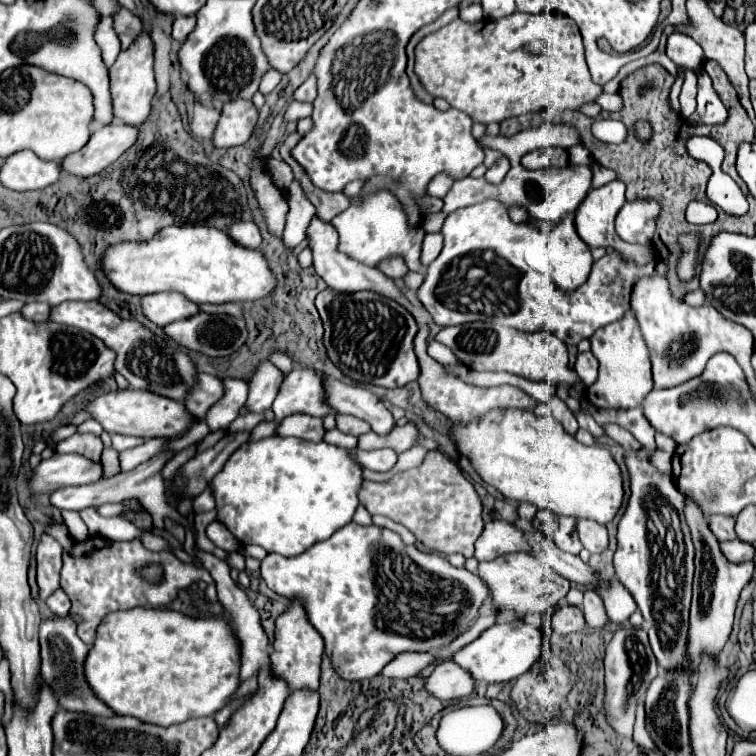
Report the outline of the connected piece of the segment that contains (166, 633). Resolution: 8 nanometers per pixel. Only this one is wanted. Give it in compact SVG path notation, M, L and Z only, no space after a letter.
M134 607L128 611L116 611L116 613L106 615L98 627L94 647L90 649L84 667L86 667L86 679L88 679L90 687L94 689L94 693L100 699L104 699L106 705L110 705L114 711L118 711L118 715L130 715L130 717L136 717L140 721L148 721L148 723L164 725L164 727L184 723L184 721L194 719L194 717L214 715L216 711L220 711L224 705L228 705L232 701L232 697L236 695L236 691L240 687L240 647L236 647L236 635L232 635L232 631L228 631L228 623L224 623L222 619L196 619L196 617L188 617L184 613L168 611L168 609Z

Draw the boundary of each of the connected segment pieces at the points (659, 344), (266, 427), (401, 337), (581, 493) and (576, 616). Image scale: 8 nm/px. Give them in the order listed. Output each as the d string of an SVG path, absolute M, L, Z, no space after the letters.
M650 275L640 279L632 291L632 309L636 313L638 325L650 349L652 359L652 375L656 389L668 389L674 385L682 385L688 379L698 377L706 361L718 353L726 351L736 357L736 361L750 371L750 357L754 349L754 339L748 329L730 319L724 319L720 311L712 305L690 307L686 303L676 301L670 295L668 281L660 275Z
M261 422L251 432L249 441L256 441L256 440L260 440L260 439L272 436L274 432L275 432L274 422Z
M326 289L316 297L316 309L324 321L324 347L328 359L346 377L384 389L404 387L418 379L420 369L412 349L412 339L418 327L414 317L396 301L374 295L372 291L338 293Z
M516 409L492 411L484 415L484 419L466 427L452 423L452 431L456 437L458 451L472 461L474 469L484 479L484 483L494 485L502 495L510 499L528 501L534 503L538 509L548 509L558 515L594 519L602 525L612 521L618 509L622 507L622 499L624 499L622 471L618 463L612 459L610 451L606 447L598 447L598 445L586 447L578 443L552 417L536 417L532 411L516 411Z
M568 603L562 605L558 611L554 611L544 623L544 631L548 635L568 635L574 631L582 631L584 627L586 623L584 623L582 611Z

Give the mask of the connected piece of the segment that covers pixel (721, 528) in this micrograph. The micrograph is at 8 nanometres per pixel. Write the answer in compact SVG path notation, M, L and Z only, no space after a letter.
M712 515L710 517L710 529L720 541L732 541L738 537L734 531L734 525L736 525L734 517L728 517L728 515Z

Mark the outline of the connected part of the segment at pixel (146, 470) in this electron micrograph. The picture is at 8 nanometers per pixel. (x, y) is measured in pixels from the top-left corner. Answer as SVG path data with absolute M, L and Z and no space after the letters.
M160 453L156 455L154 459L150 459L148 463L142 463L138 465L136 469L128 471L128 473L118 473L116 477L110 477L110 479L102 479L102 481L96 481L96 483L90 483L90 485L80 485L80 487L60 487L52 493L50 497L50 503L56 507L56 509L74 509L74 511L80 511L84 507L98 507L102 503L118 503L118 501L126 501L126 499L140 499L142 505L148 509L148 513L152 513L152 517L156 519L156 523L160 525L160 521L164 517L170 517L174 521L178 521L178 513L166 505L164 501L164 479L160 477L160 469L164 467L164 463L172 457L172 453Z

